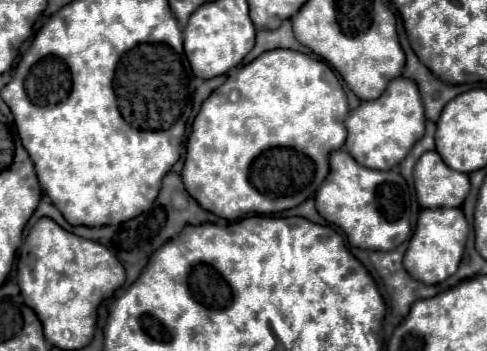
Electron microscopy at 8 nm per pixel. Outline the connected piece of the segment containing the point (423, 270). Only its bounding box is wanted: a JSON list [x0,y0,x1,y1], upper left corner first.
[404,207,468,285]

